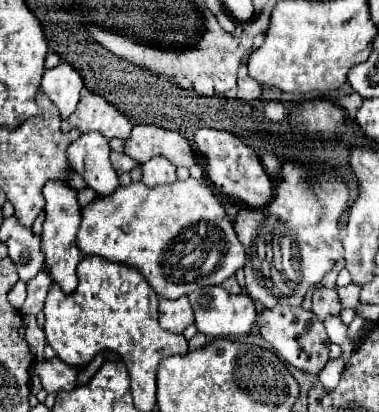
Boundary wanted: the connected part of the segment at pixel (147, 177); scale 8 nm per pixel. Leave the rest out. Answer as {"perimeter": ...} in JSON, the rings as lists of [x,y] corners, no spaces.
{"perimeter":[[[155,157],[155,159],[149,159],[147,163],[141,165],[143,169],[143,183],[147,187],[157,187],[157,185],[167,185],[167,183],[173,183],[177,179],[175,175],[175,165],[171,165],[167,159],[163,157]]]}

